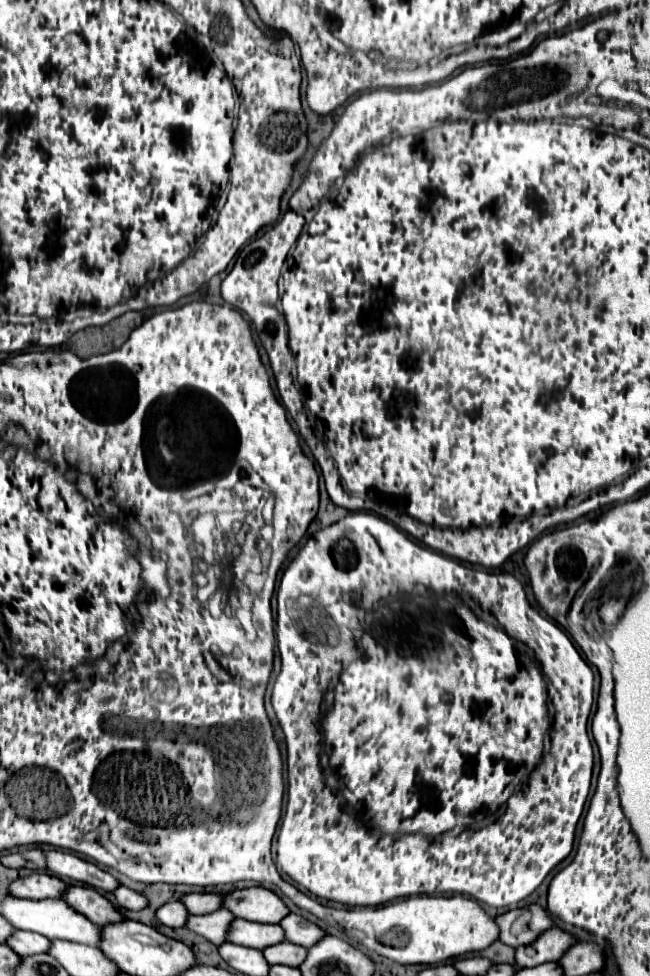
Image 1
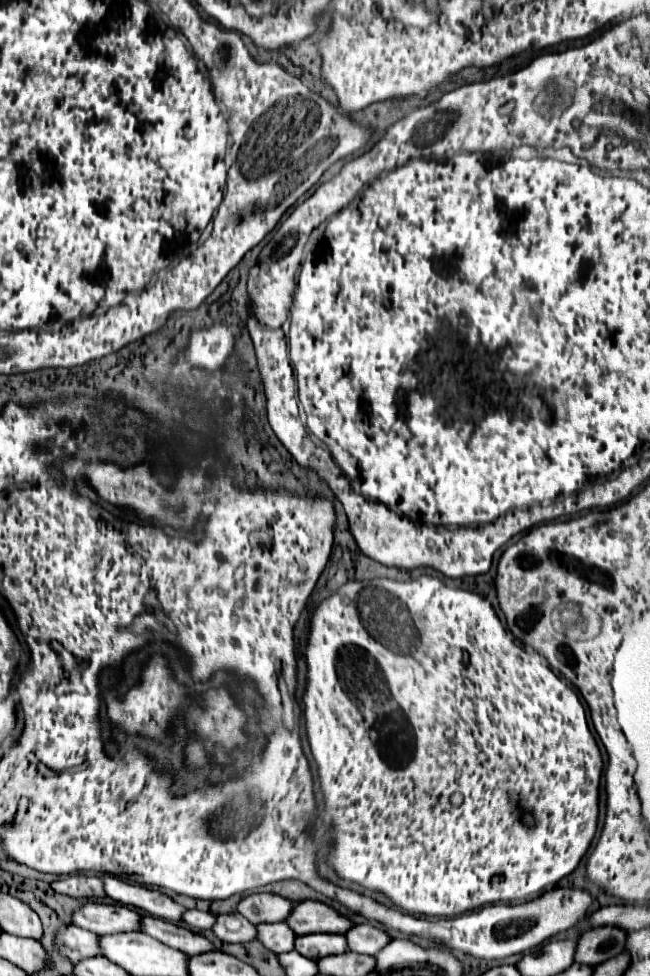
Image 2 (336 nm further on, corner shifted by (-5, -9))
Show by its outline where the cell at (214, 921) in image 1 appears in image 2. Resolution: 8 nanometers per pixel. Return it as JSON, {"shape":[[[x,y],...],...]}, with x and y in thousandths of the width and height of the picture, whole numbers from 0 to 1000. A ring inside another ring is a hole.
{"shape":[[[432,945],[432,947],[398,947],[395,949],[395,963],[417,975],[432,977],[451,971],[454,957],[451,953]]]}

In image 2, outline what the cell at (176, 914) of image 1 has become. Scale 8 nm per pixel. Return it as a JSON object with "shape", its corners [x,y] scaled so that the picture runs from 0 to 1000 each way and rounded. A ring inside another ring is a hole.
{"shape":[[[365,934],[334,939],[325,953],[340,965],[386,965],[392,963],[392,957],[395,957],[392,949],[377,945],[377,941]]]}

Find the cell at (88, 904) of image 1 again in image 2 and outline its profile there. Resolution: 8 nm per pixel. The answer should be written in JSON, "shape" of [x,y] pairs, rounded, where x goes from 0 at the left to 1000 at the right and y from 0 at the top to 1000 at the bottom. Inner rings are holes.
{"shape":[[[235,939],[217,941],[217,955],[242,961],[245,965],[251,965],[269,973],[278,973],[288,980],[331,973],[328,967],[318,961],[312,961],[309,957],[300,957],[282,949],[269,949],[269,947],[254,945],[254,943],[242,943]]]}

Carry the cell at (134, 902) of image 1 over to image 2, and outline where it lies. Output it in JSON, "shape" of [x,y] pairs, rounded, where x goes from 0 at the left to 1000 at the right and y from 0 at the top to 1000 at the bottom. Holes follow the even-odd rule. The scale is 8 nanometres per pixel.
{"shape":[[[288,932],[278,941],[278,945],[294,953],[318,953],[328,949],[328,943],[331,943],[331,936],[309,934],[309,932]]]}

